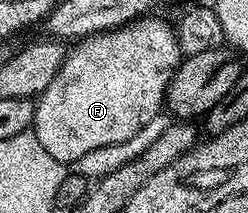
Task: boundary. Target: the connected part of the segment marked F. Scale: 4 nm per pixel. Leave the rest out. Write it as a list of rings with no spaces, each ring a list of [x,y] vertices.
[[[136,19],[121,28],[88,36],[79,43],[73,44],[71,46],[73,49],[69,48],[67,50],[58,75],[54,75],[54,79],[50,79],[50,87],[46,87],[46,91],[42,91],[35,102],[36,113],[32,116],[32,129],[38,139],[38,143],[42,143],[42,147],[46,147],[46,151],[50,151],[50,155],[54,155],[54,159],[65,163],[73,163],[82,159],[87,153],[97,151],[100,147],[110,147],[111,144],[126,143],[136,131],[141,131],[142,127],[145,127],[150,119],[153,119],[154,116],[161,113],[165,108],[168,85],[172,81],[172,75],[176,72],[176,68],[182,60],[180,45],[176,42],[176,30],[171,24],[167,25],[164,21],[144,20],[148,19]]]

